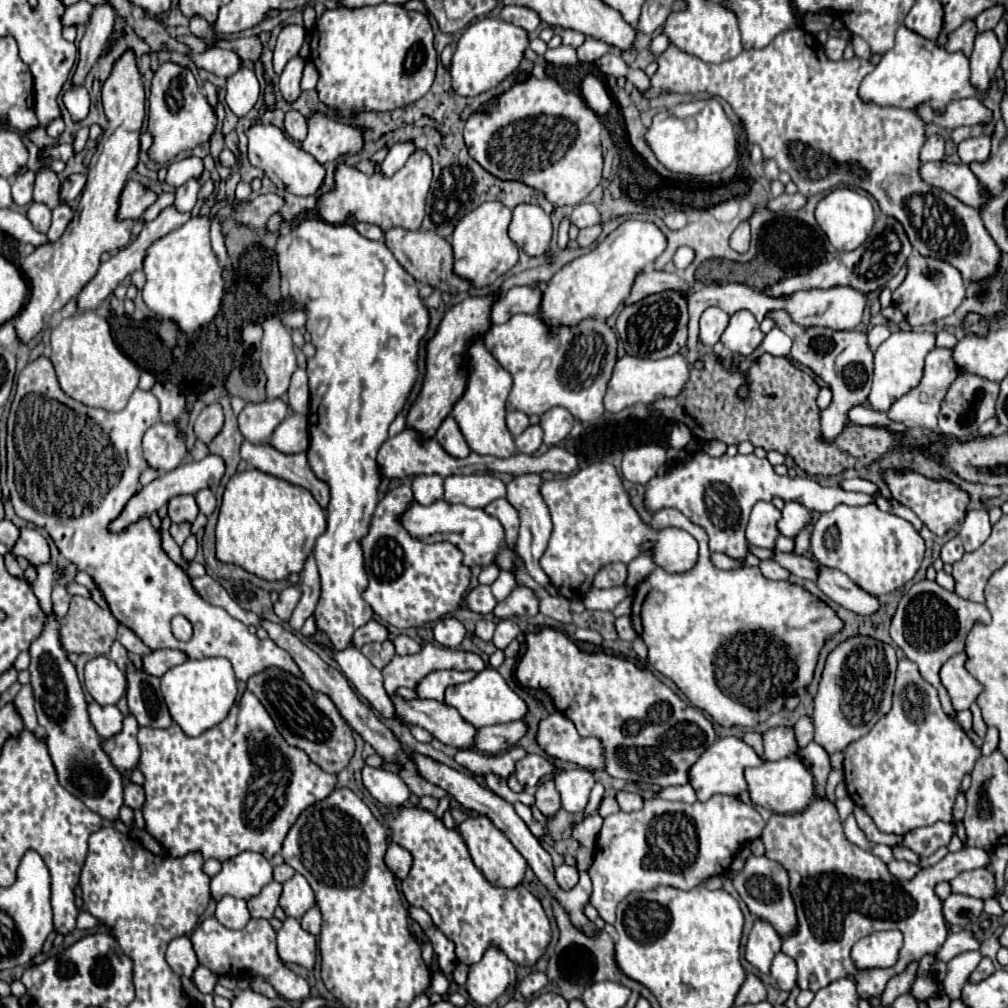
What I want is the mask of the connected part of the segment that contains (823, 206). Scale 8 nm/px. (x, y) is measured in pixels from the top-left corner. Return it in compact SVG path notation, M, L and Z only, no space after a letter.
M835 188L817 204L815 220L821 226L821 230L827 234L829 242L839 252L849 252L849 250L859 248L869 236L875 222L875 212L873 212L871 200L865 194L859 194L851 188Z

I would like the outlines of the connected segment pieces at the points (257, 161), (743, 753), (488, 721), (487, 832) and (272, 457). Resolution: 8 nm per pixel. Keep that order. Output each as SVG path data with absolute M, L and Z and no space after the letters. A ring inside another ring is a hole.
M255 124L249 128L247 136L249 136L249 162L261 168L279 190L287 190L295 196L315 196L321 190L325 182L325 168L311 154L301 150L289 138L285 138L279 128Z
M727 736L727 738L719 738L717 742L713 742L713 746L709 746L709 750L705 750L705 754L701 754L701 758L697 758L697 762L693 762L693 766L689 768L689 784L693 786L693 790L697 792L697 800L699 802L707 802L713 794L729 794L729 796L737 796L739 792L743 792L747 788L745 778L743 778L743 768L745 766L759 766L761 760L757 758L757 754L753 752L753 748L749 748L743 740Z
M493 668L481 670L473 680L469 680L465 684L449 686L449 690L445 690L445 704L453 706L461 714L461 718L465 718L465 722L469 722L477 728L521 720L527 712L525 702L507 686L503 676Z
M475 816L475 818L467 818L465 822L461 822L457 826L463 842L469 848L469 854L473 858L473 864L481 870L481 874L485 874L487 882L493 882L493 886L505 886L505 888L513 888L519 886L525 870L527 870L527 862L525 858L515 850L515 846L507 840L507 836L497 830L487 816Z
M243 442L241 458L247 460L253 468L257 468L261 472L273 474L273 476L283 478L291 484L305 486L313 494L317 504L323 510L327 510L327 506L329 506L329 486L325 486L325 482L321 482L313 474L313 470L309 470L309 460L307 460L305 452L283 454L283 452L277 452L269 444Z

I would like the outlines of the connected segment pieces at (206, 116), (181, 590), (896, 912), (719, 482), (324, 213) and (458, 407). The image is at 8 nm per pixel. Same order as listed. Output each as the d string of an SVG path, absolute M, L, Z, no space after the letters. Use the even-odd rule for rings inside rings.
M165 62L153 76L151 94L149 94L149 132L153 134L153 146L149 156L161 166L177 156L183 150L193 150L195 146L205 144L217 126L217 114L207 102L207 96L197 86L191 70Z
M39 356L33 360L33 368L23 368L17 378L17 394L11 404L11 414L7 422L7 484L11 490L11 502L15 512L49 532L53 542L57 544L63 558L77 564L79 570L87 572L99 590L103 592L111 614L123 626L131 628L151 650L173 648L185 652L189 658L213 658L223 656L233 664L235 676L247 682L253 674L259 674L267 668L281 668L297 678L303 678L299 666L293 658L279 648L273 640L259 640L255 634L247 630L247 626L233 616L229 616L223 608L217 608L205 602L191 586L189 576L181 566L167 558L161 550L159 532L151 526L149 520L141 520L121 534L109 534L107 524L121 514L127 500L139 488L139 474L147 468L147 462L141 454L141 438L143 434L157 424L159 418L159 402L151 392L135 390L129 398L127 406L121 412L107 412L101 408L89 408L73 398L69 398L55 378L55 370L49 358ZM175 614L185 616L193 626L193 636L187 642L181 642L171 632L171 620Z
M827 800L811 802L801 814L771 814L761 840L765 844L765 856L773 862L779 862L789 874L789 888L795 900L795 910L797 910L797 928L793 930L793 934L783 938L783 952L797 962L797 986L801 990L817 992L839 978L855 976L857 992L863 1000L881 998L891 978L905 972L905 968L911 962L919 962L925 954L935 956L939 948L943 946L947 938L947 926L943 918L943 900L935 894L935 886L939 882L951 882L963 870L989 866L989 854L981 848L963 848L959 852L949 852L941 862L937 862L935 866L921 868L913 880L905 882L905 902L903 902L901 882L889 874L887 866L877 856L851 844L845 838L843 826L837 816L837 808ZM879 930L899 930L903 934L905 942L903 942L897 962L889 968L857 970L857 966L853 966L851 948L855 946L857 940Z
M697 452L691 460L669 468L667 476L651 478L647 482L645 504L653 512L661 510L661 508L681 510L689 520L693 520L695 524L699 524L707 530L711 552L723 552L731 558L745 558L745 554L747 554L745 526L749 520L749 512L755 506L755 502L759 502L759 500L769 502L773 496L779 496L785 502L789 502L789 500L803 502L807 508L817 510L817 512L829 512L841 502L845 502L849 506L875 502L881 510L909 520L917 530L921 530L921 526L923 526L923 522L913 514L913 510L909 510L907 506L901 506L901 502L897 502L893 498L849 492L849 490L843 490L841 486L829 488L829 486L823 486L809 478L793 478L791 480L787 476L779 476L767 458L757 458L755 454L747 454L747 456L737 454L733 458L729 458L725 454L721 458L711 458L703 452Z
M417 150L409 156L407 164L393 178L383 178L379 174L379 166L375 168L373 176L365 176L353 166L339 164L337 172L335 172L335 182L337 182L335 192L323 194L319 200L319 206L317 206L323 220L341 224L341 222L345 222L345 218L349 214L353 214L357 218L357 222L363 220L367 224L377 224L383 232L397 228L397 226L401 226L405 230L419 230L423 216L425 216L425 196L427 196L429 184L431 184L431 160L425 152ZM379 198L383 200L381 208L387 206L391 216L373 216L375 210L379 210L379 202L373 202L373 200L379 200Z
M481 338L473 340L473 344L467 348L467 386L463 396L457 400L457 404L451 410L451 416L457 420L469 448L475 454L491 454L497 458L509 458L517 454L513 436L509 434L505 426L505 400L511 390L511 378L509 372L501 366L497 366L497 360L489 350L485 350L485 344Z

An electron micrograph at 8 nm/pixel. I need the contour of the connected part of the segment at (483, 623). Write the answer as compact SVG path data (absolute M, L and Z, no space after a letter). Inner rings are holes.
M479 620L477 628L475 628L475 636L479 636L485 642L493 640L493 632L495 632L495 622L491 620Z

